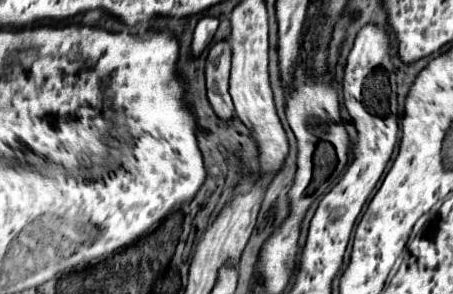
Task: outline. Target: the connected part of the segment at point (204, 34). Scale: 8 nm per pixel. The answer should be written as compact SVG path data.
M202 17L194 29L194 41L192 41L192 55L198 57L208 43L212 41L214 33L218 29L218 19L216 17Z

